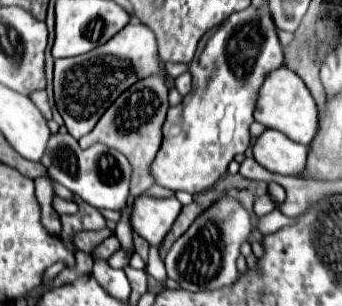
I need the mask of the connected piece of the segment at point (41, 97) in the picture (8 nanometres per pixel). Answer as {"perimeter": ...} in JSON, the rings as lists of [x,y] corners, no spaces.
{"perimeter":[[[32,91],[30,99],[34,101],[34,105],[40,109],[40,113],[42,113],[46,119],[52,119],[52,113],[50,113],[50,105],[48,105],[46,91]]]}

